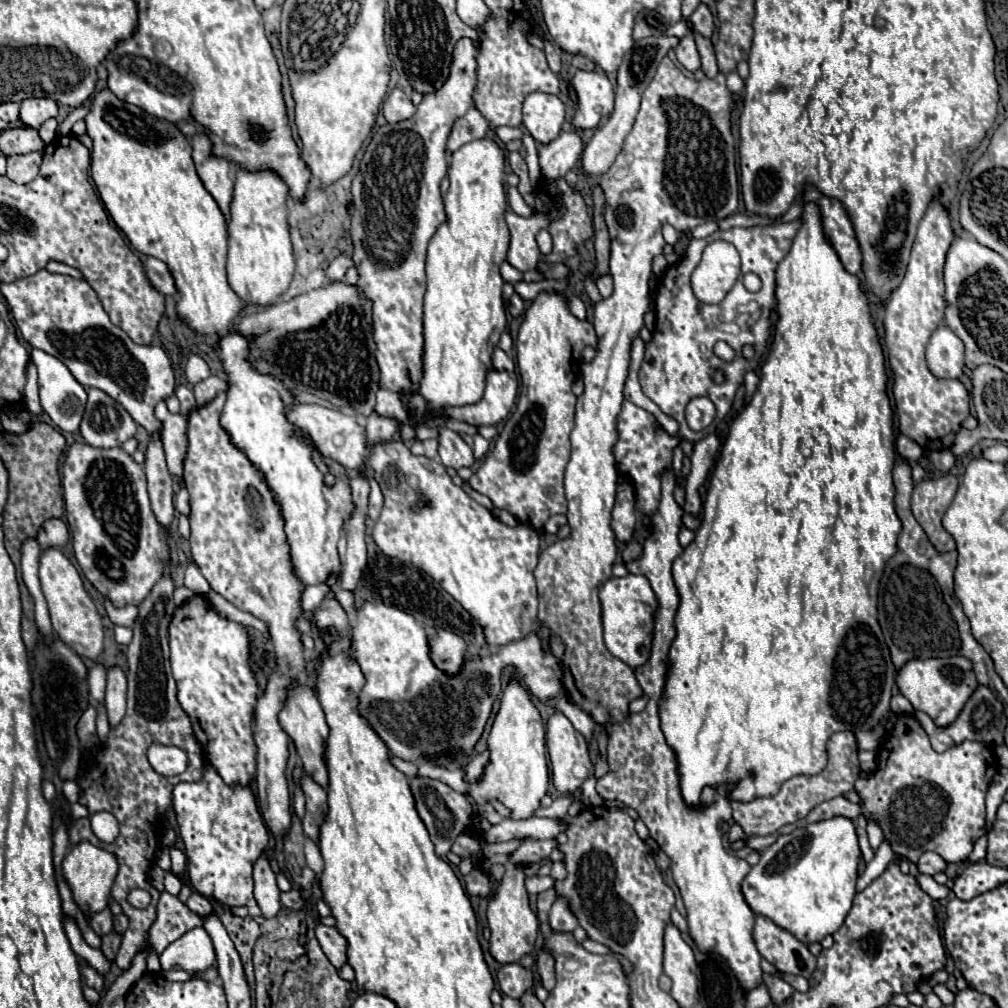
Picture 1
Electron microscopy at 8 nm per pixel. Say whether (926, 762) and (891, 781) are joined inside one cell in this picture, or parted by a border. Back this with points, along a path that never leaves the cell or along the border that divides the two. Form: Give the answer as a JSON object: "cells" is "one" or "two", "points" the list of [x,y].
{"cells":"one","points":[[907,770]]}

